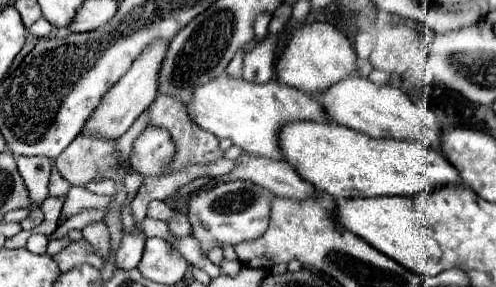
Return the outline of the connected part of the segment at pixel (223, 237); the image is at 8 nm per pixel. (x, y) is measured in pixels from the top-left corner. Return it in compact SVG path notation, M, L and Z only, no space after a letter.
M232 181L232 183L216 185L214 189L194 193L188 201L188 211L198 213L200 223L214 235L214 239L220 245L226 245L226 243L238 245L240 241L258 239L266 231L270 221L272 199L274 199L274 193L256 183Z

